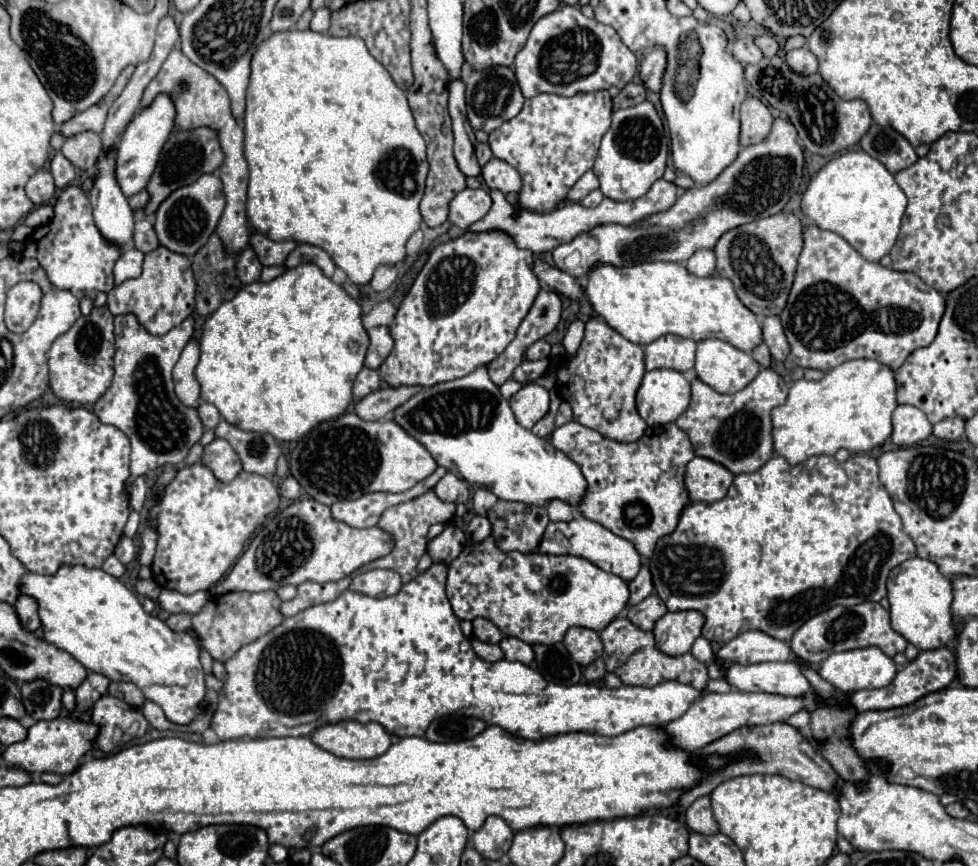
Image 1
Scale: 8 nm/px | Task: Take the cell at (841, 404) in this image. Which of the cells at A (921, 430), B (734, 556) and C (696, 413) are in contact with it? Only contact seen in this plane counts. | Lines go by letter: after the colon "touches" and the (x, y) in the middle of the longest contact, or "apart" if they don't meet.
A: touches (892, 423)
B: touches (803, 460)
C: touches (771, 418)

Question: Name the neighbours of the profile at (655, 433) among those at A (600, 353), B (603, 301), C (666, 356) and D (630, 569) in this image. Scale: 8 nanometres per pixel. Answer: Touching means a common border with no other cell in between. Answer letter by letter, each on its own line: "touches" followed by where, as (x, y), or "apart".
A: touches (609, 437)
B: apart
C: apart
D: touches (613, 533)

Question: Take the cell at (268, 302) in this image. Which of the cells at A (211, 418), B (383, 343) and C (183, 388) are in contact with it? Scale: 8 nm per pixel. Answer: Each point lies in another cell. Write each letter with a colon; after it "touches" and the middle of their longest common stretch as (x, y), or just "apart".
A: touches (213, 405)
B: touches (366, 349)
C: touches (195, 374)

